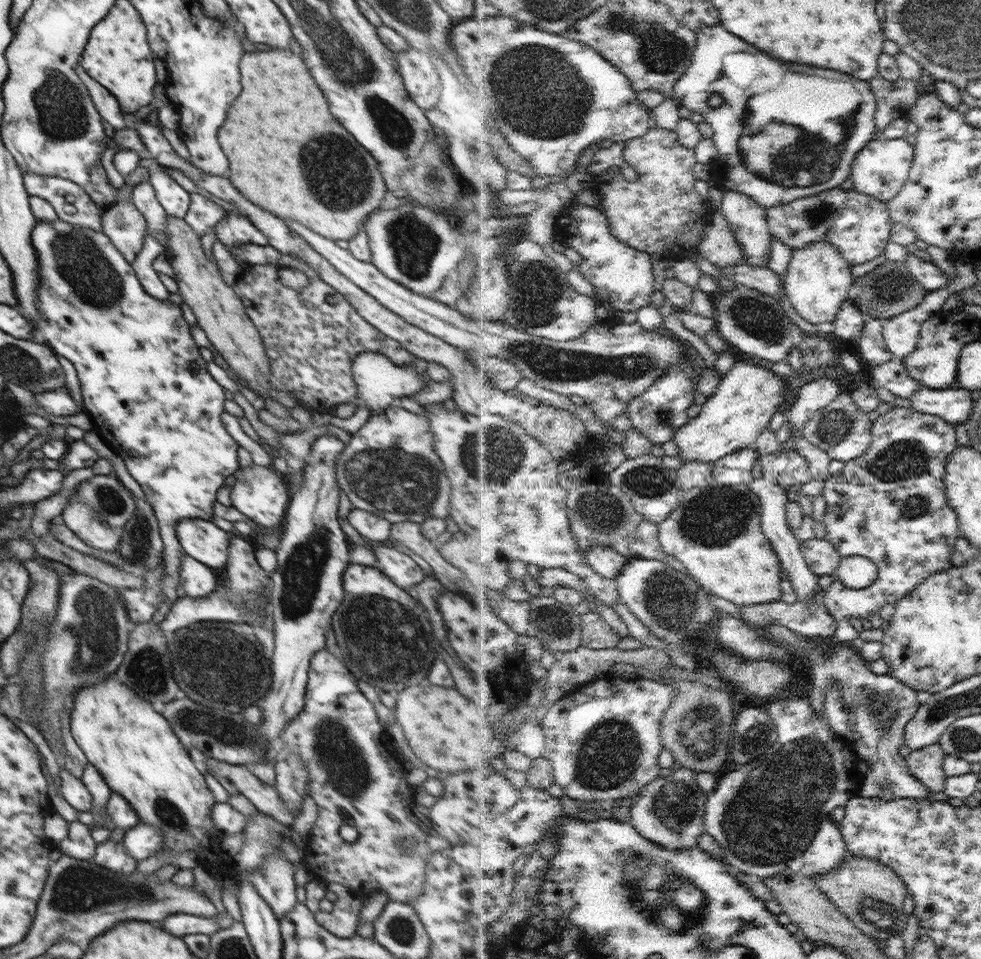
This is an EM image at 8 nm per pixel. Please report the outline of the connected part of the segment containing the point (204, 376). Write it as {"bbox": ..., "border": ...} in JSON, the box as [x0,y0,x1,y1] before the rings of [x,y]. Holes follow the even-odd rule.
{"bbox":[31,219,240,602],"border":[[[59,219],[54,222],[37,221],[31,233],[31,241],[37,252],[37,276],[40,279],[35,290],[35,304],[38,309],[37,330],[45,340],[45,344],[53,349],[55,355],[67,359],[74,365],[81,384],[83,409],[93,422],[92,430],[102,437],[102,440],[112,448],[112,452],[116,452],[118,456],[123,458],[128,472],[140,484],[146,500],[153,506],[155,517],[159,522],[159,535],[163,540],[164,559],[166,559],[164,562],[166,574],[162,577],[162,591],[168,598],[168,602],[176,601],[178,599],[177,588],[180,586],[180,565],[182,565],[182,555],[184,554],[184,549],[176,534],[176,525],[185,518],[212,520],[213,506],[224,480],[227,476],[234,475],[240,467],[236,453],[239,444],[228,434],[224,424],[220,421],[220,414],[225,411],[225,389],[214,380],[206,369],[207,363],[201,357],[200,347],[191,333],[196,327],[184,319],[180,305],[150,296],[140,284],[132,265],[104,233],[95,232],[90,228],[82,229]],[[192,363],[198,364],[196,370],[190,366]]]}

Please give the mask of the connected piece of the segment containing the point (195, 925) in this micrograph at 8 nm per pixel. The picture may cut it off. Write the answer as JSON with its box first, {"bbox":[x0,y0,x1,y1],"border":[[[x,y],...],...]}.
{"bbox":[160,913,220,936],"border":[[[178,913],[168,915],[160,922],[160,926],[174,936],[186,936],[186,934],[208,934],[210,936],[220,930],[216,922],[216,915],[204,918],[203,916]]]}

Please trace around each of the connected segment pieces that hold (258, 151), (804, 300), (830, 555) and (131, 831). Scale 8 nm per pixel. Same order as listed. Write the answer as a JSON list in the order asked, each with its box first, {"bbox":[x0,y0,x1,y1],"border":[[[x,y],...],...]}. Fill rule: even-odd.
[{"bbox":[218,48,389,241],"border":[[[273,48],[272,50],[268,50],[268,52],[248,52],[248,54],[244,54],[244,58],[242,58],[242,62],[240,62],[240,72],[242,72],[242,92],[240,92],[240,98],[236,98],[236,102],[232,104],[232,110],[228,110],[226,124],[224,124],[224,126],[220,128],[220,132],[218,132],[220,146],[222,146],[222,150],[226,152],[226,156],[228,156],[228,160],[230,160],[230,180],[232,180],[232,184],[234,184],[250,202],[253,202],[256,206],[266,206],[266,210],[268,210],[268,212],[274,212],[274,215],[279,219],[288,219],[288,221],[298,222],[305,228],[312,230],[312,232],[333,241],[348,241],[354,238],[359,233],[358,230],[362,227],[366,216],[378,210],[380,200],[389,196],[385,180],[381,172],[377,169],[376,160],[374,160],[373,156],[356,142],[351,134],[339,124],[338,120],[334,118],[332,114],[330,114],[328,102],[326,102],[324,94],[320,92],[320,88],[316,86],[316,82],[312,80],[312,76],[310,76],[310,72],[308,72],[308,68],[306,68],[306,64],[304,64],[304,60],[302,60],[300,54],[294,54],[289,48],[280,50]],[[310,140],[312,140],[312,144],[310,144],[308,148],[312,148],[312,174],[310,174],[310,162],[308,162],[308,180],[310,180],[310,186],[314,186],[318,192],[324,192],[324,198],[318,198],[320,202],[316,200],[314,192],[310,190],[308,180],[304,178],[302,166],[300,166],[300,160],[302,160],[300,154],[306,156],[306,152],[302,152],[302,150],[304,150],[304,146],[306,146]]]},{"bbox":[785,241,856,324],"border":[[[814,241],[795,250],[785,280],[786,294],[795,310],[813,324],[835,322],[842,305],[848,300],[850,288],[856,285],[851,262],[830,241]]]},{"bbox":[802,538,843,577],"border":[[[813,538],[803,542],[802,550],[810,567],[821,577],[837,576],[843,557],[836,545],[827,538]]]},{"bbox":[124,822,164,863],"border":[[[140,822],[126,830],[124,847],[126,852],[138,863],[160,852],[164,846],[164,837],[155,827]]]}]

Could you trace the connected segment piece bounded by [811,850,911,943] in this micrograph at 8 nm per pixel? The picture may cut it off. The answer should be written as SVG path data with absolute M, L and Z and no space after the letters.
M849 850L843 864L835 872L813 874L820 888L844 911L866 934L880 942L892 938L894 934L903 936L909 927L906 913L906 898L910 894L906 881L898 871L874 858L858 857Z

